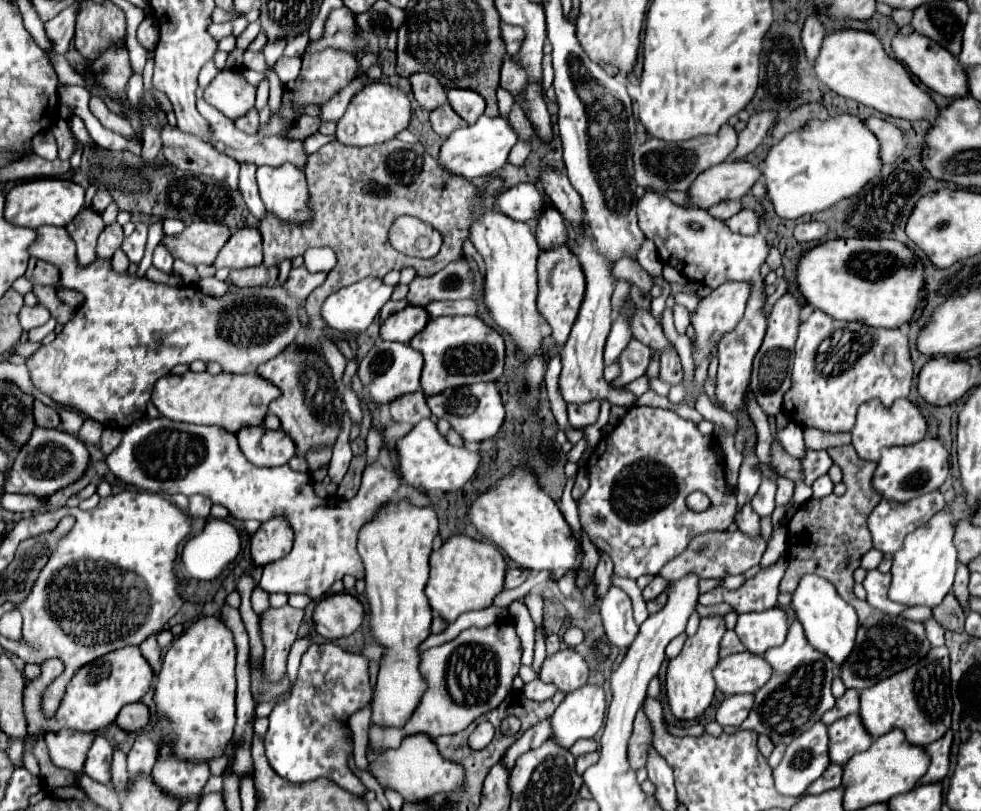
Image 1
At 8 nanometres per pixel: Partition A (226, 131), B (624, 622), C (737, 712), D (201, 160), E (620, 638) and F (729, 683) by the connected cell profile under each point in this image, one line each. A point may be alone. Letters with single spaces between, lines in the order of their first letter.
A
B E
C
D
F

